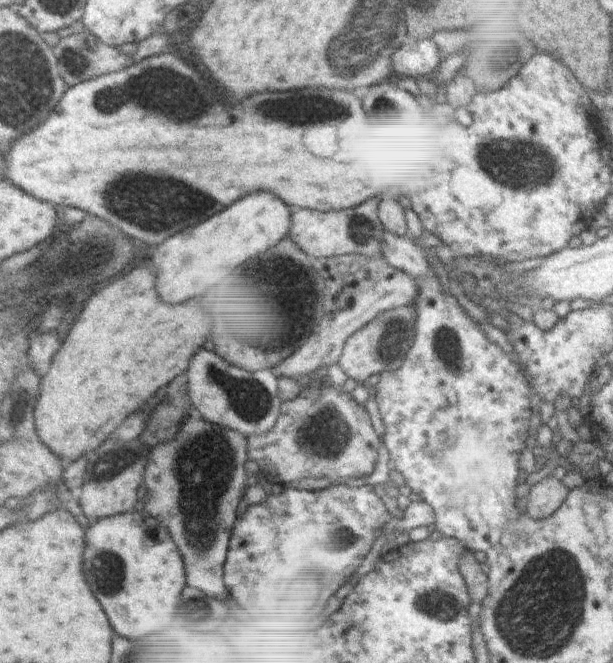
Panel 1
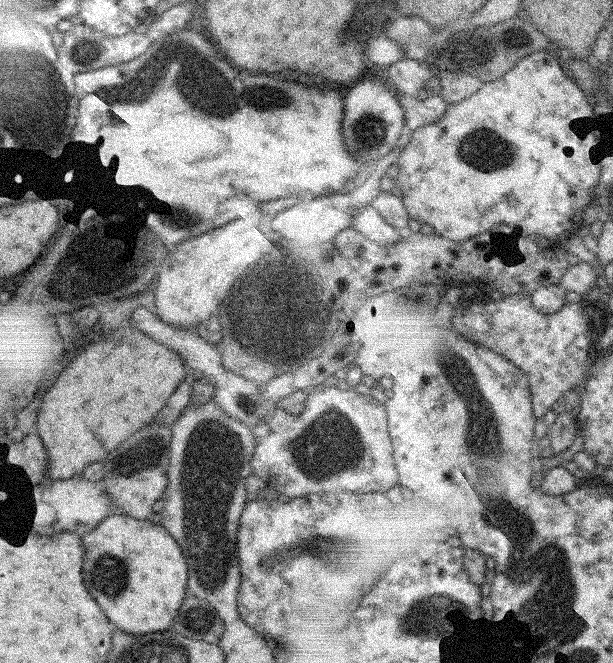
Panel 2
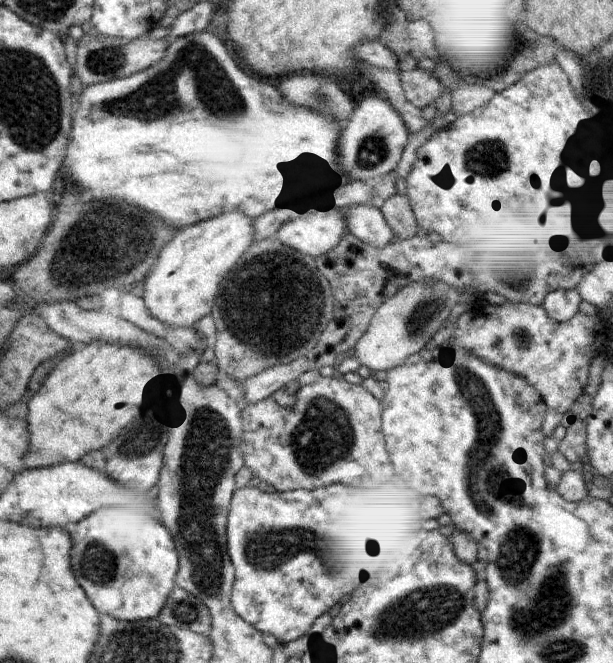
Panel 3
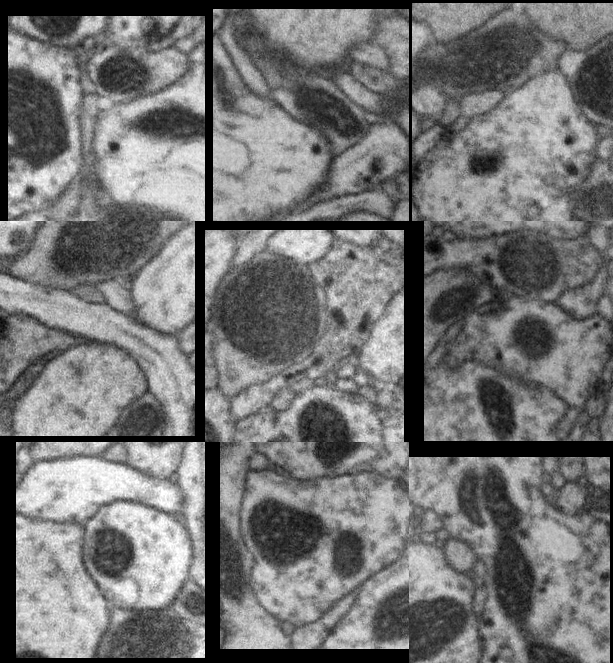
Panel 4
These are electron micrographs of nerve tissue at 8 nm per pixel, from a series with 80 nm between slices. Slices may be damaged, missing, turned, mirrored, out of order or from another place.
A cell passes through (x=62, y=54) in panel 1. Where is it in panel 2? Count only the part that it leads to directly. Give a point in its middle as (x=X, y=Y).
(x=85, y=49)

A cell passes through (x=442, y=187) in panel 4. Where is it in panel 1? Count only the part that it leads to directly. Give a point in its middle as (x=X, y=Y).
(x=533, y=169)

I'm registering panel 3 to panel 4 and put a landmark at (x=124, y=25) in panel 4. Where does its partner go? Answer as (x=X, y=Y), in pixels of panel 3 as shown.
(x=116, y=10)

